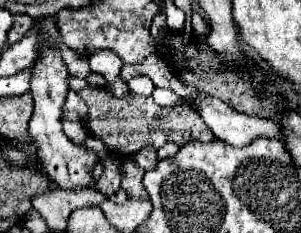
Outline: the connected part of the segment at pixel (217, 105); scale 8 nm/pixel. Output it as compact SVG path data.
M207 97L207 101L199 105L199 115L217 139L233 147L245 147L259 137L271 137L285 143L283 129L275 121L239 113L215 97Z

